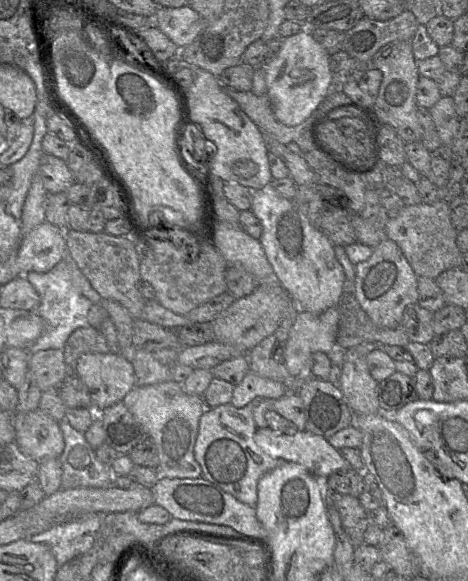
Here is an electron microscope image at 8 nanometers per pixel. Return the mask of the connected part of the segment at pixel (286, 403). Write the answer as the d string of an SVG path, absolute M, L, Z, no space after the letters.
M287 393L279 399L262 399L253 409L253 418L257 429L267 427L265 420L267 411L274 411L292 422L298 430L305 430L305 410L297 393Z

